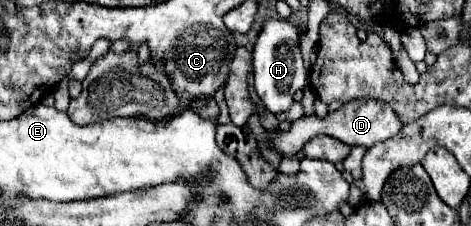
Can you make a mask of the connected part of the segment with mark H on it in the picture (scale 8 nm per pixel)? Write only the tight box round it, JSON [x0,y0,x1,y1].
[254,18,308,114]

